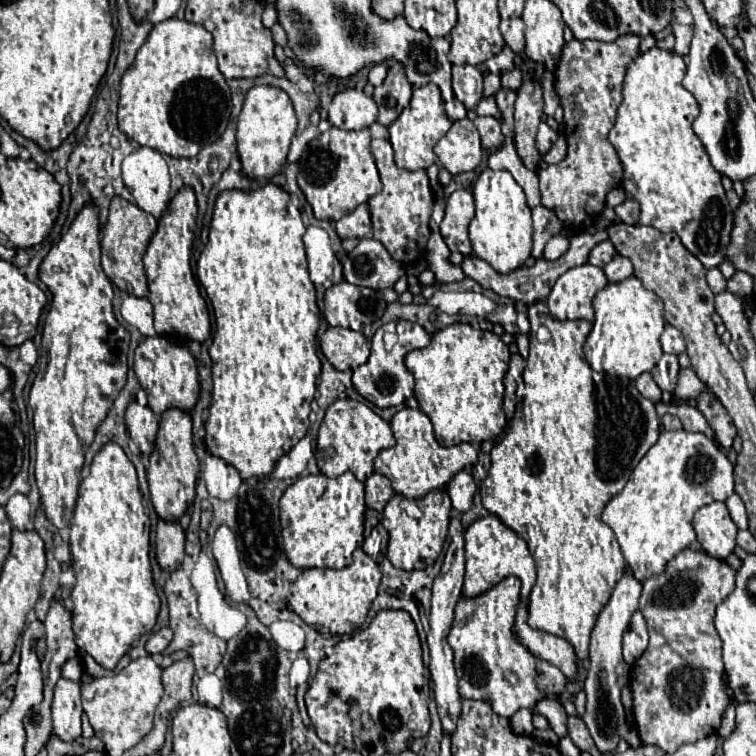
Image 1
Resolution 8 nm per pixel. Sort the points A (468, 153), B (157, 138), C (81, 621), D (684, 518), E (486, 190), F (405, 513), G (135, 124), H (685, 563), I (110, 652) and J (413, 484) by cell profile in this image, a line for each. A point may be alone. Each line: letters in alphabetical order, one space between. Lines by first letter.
A
B G
C I
D
E
F
H
J

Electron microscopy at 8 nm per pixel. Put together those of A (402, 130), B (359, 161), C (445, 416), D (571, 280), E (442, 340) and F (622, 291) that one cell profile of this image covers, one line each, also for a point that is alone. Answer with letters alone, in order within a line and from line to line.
A
B
C E
D
F

